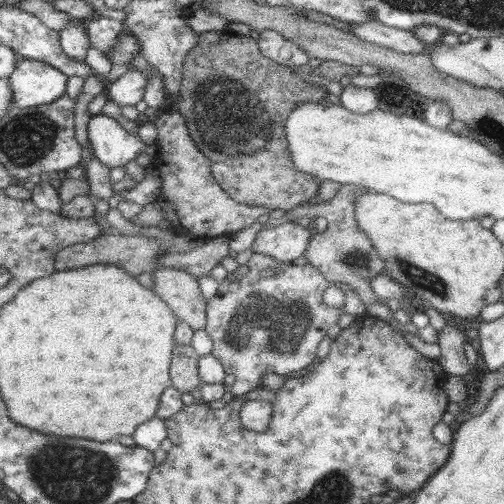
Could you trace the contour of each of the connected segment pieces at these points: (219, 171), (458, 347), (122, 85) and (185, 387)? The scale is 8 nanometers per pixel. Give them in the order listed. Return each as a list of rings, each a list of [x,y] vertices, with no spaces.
[[[230,31],[200,33],[186,59],[184,74],[184,86],[177,108],[187,118],[195,145],[211,160],[215,181],[236,202],[265,206],[269,210],[279,208],[286,212],[317,197],[320,180],[295,167],[287,140],[284,140],[284,123],[289,112],[300,103],[329,104],[326,89],[300,79],[290,66],[266,58],[260,52],[255,34],[242,36]]]
[[[446,326],[440,334],[437,334],[438,345],[440,345],[440,360],[438,364],[449,375],[463,377],[467,375],[474,366],[468,365],[468,360],[464,354],[464,344],[467,340],[464,333],[456,326]]]
[[[130,71],[107,90],[108,99],[121,106],[134,106],[145,100],[152,71]]]
[[[177,346],[171,375],[173,386],[182,393],[191,393],[202,382],[198,372],[198,354],[192,350],[192,346]]]

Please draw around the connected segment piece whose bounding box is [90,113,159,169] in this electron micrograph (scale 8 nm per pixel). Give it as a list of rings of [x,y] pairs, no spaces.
[[[103,113],[95,115],[90,121],[90,138],[96,157],[110,169],[120,168],[130,160],[136,160],[142,153],[148,154],[153,162],[159,151],[158,144],[148,144],[138,133],[130,134],[118,120]]]

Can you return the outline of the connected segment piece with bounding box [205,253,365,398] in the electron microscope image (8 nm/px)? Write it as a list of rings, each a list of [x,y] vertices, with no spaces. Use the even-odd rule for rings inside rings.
[[[253,253],[249,258],[248,273],[236,280],[224,279],[217,285],[217,293],[207,300],[207,326],[205,331],[214,342],[211,356],[214,356],[224,367],[226,374],[234,374],[236,382],[232,386],[232,395],[245,396],[256,388],[263,388],[262,375],[275,372],[284,376],[292,376],[306,366],[315,364],[317,348],[320,341],[327,337],[327,331],[338,324],[341,314],[353,314],[355,317],[365,314],[365,306],[359,294],[343,282],[330,281],[320,274],[320,271],[310,263],[292,265],[290,262],[280,262],[265,254]],[[278,268],[278,273],[270,277],[260,276],[262,270]],[[329,286],[336,286],[344,292],[345,304],[342,308],[330,307],[324,303],[322,294]]]

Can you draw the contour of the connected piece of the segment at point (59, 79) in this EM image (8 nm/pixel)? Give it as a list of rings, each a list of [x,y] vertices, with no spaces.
[[[21,58],[11,76],[15,104],[20,108],[42,106],[59,101],[68,92],[69,76],[44,61]]]

